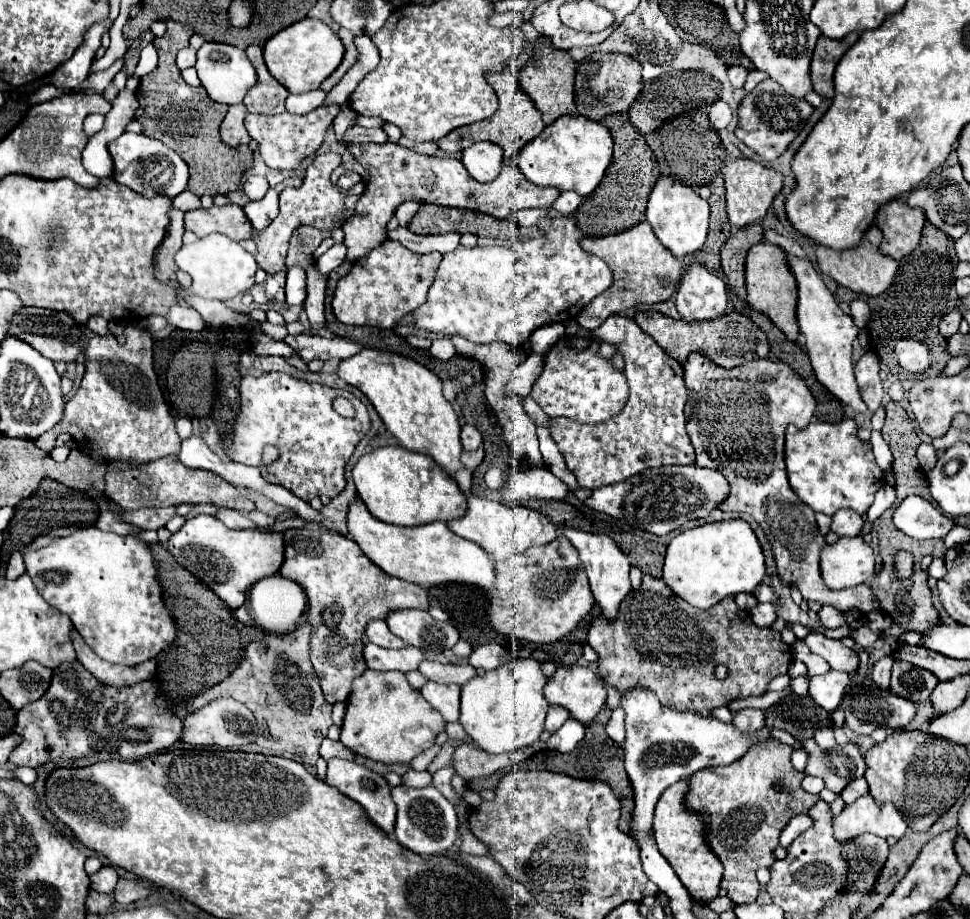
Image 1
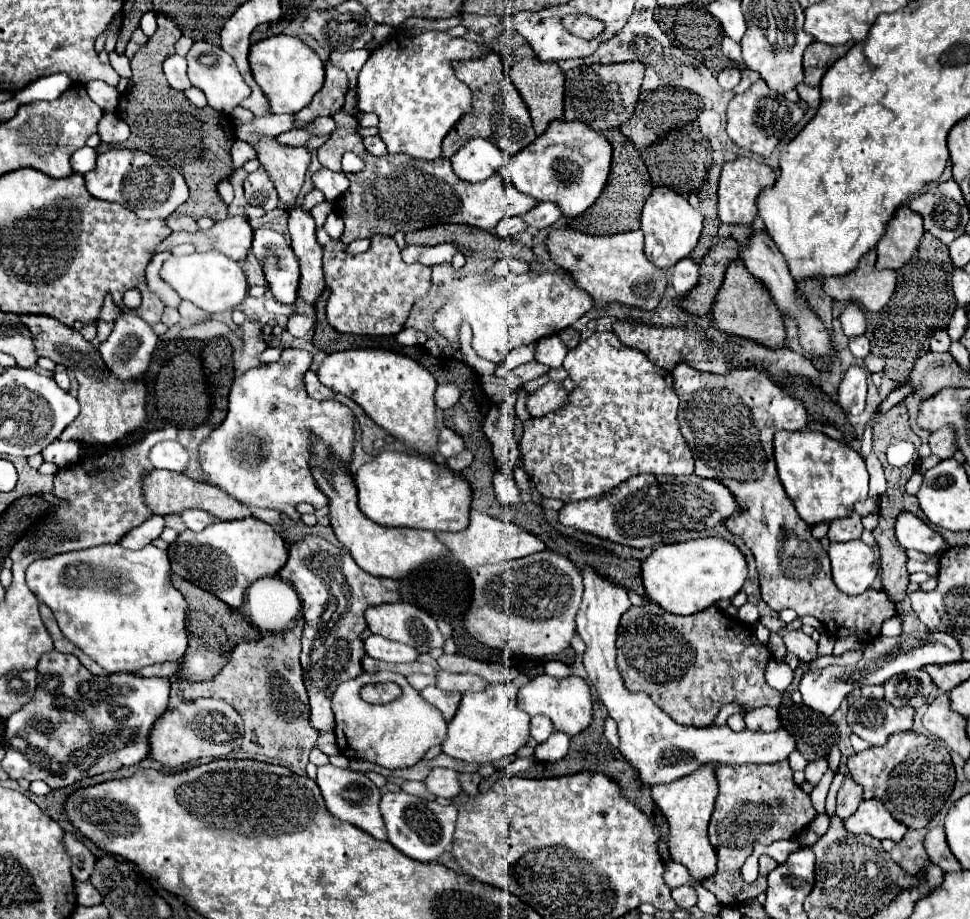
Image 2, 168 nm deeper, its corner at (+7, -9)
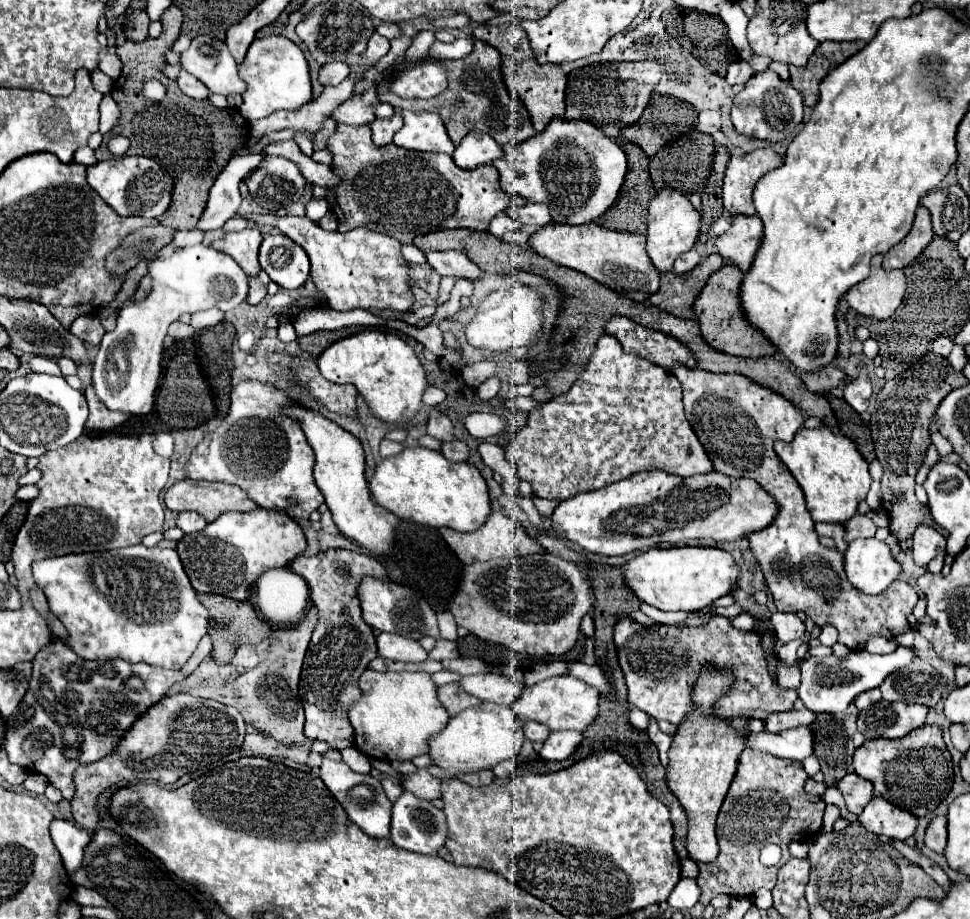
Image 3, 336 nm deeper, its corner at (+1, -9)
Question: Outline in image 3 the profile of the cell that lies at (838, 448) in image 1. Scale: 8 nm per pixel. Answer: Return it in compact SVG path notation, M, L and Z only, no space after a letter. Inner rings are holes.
M826 426L812 430L800 428L792 442L774 442L774 450L802 486L814 522L848 522L856 514L858 504L870 490L872 478L868 474L868 462L850 438L834 434Z

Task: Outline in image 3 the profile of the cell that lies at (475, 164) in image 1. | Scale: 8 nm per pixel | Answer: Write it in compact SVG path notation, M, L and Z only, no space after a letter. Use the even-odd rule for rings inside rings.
M470 130L470 134L456 146L452 158L460 168L474 170L482 164L490 164L494 158L504 158L504 150L488 134Z

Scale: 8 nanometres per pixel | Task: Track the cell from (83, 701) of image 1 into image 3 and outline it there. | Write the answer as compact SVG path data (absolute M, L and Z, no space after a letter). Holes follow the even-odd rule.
M56 640L54 644L44 646L32 660L32 678L30 678L28 690L26 690L18 710L8 720L8 730L6 730L6 740L4 740L8 760L22 768L44 774L50 780L50 784L62 792L62 796L66 800L72 800L74 770L80 764L90 764L90 762L96 762L102 756L110 754L116 748L118 740L124 736L124 732L134 724L134 720L142 712L146 712L152 704L156 704L160 698L164 698L168 694L168 688L174 682L180 682L184 678L186 678L186 674L176 672L176 670L154 668L148 664L132 664L132 662L124 662L120 658L90 662L90 660L76 656L68 646L64 646L64 642ZM132 676L136 676L144 682L144 690L130 690L126 686L126 680Z

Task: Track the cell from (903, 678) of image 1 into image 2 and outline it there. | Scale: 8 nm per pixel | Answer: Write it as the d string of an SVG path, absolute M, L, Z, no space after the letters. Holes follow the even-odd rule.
M912 670L908 674L896 674L884 682L884 700L896 708L914 706L920 708L934 688L932 678L924 670Z

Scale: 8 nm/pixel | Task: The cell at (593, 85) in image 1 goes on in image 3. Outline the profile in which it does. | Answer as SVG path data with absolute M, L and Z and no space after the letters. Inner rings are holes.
M646 60L608 62L572 70L568 74L566 86L566 118L586 120L598 126L606 136L616 138L622 128L638 122L660 78L662 78L660 66L650 66L650 62Z

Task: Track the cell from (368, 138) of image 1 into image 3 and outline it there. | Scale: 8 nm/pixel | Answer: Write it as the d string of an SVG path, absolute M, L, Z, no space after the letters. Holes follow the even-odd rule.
M394 112L394 116L382 120L382 118L374 118L370 128L372 128L372 140L376 146L386 146L392 142L394 134L402 128L404 120L402 120L402 114Z

